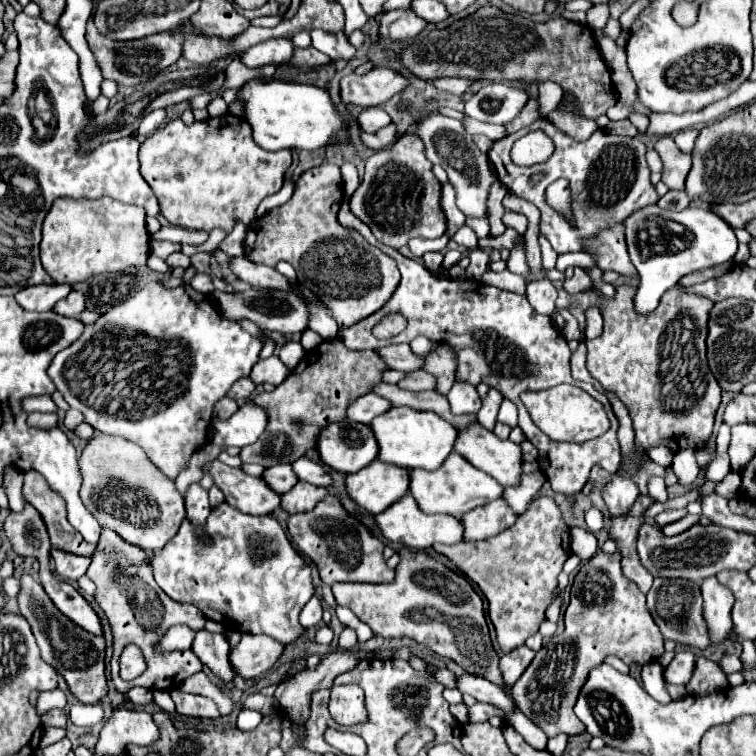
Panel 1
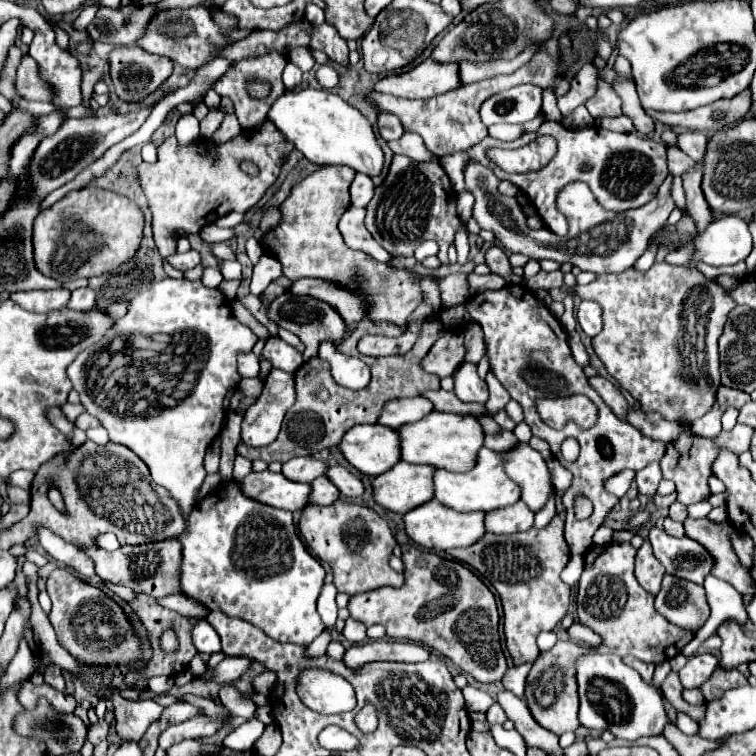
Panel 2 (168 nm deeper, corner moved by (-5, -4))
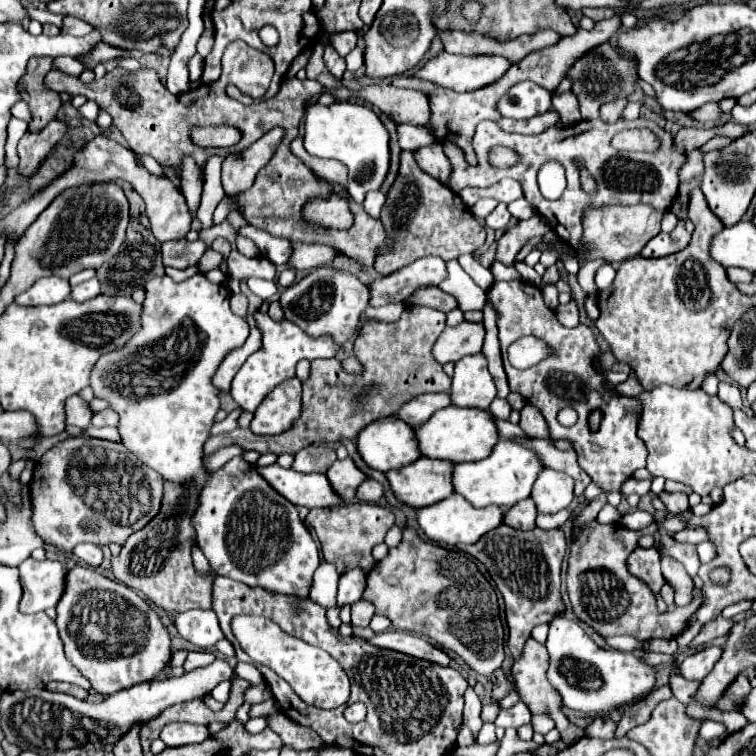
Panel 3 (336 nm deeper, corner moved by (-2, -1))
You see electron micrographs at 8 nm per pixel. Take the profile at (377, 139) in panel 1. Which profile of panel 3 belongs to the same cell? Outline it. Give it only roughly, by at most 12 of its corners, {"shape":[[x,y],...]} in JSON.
{"shape":[[442,145],[414,153],[418,165],[450,187],[450,161]]}

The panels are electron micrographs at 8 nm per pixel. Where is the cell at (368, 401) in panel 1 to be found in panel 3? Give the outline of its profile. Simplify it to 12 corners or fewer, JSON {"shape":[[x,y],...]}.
{"shape":[[428,393],[408,401],[398,417],[416,427],[438,409],[452,405],[448,393]]}

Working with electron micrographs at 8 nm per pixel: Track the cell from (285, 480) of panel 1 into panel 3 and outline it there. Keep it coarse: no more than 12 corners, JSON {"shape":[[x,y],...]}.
{"shape":[[308,445],[294,455],[292,469],[326,473],[336,461],[330,445]]}

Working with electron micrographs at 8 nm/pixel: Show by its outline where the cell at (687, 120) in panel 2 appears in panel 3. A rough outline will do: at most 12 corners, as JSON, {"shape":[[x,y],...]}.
{"shape":[[706,103],[692,113],[698,121],[718,121],[718,103]]}

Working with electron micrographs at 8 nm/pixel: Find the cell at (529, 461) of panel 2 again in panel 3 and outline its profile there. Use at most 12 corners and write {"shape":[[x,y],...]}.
{"shape":[[544,469],[534,483],[538,513],[556,513],[574,499],[574,479]]}

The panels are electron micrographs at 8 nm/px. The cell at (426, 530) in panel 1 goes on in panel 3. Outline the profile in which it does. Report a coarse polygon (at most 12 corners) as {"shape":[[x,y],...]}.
{"shape":[[458,493],[424,509],[418,523],[442,547],[476,543],[502,525],[498,505]]}

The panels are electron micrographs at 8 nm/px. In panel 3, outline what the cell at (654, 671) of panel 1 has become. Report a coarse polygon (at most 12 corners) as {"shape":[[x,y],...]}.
{"shape":[[706,721],[700,737],[706,741],[724,739],[726,727],[718,721]]}

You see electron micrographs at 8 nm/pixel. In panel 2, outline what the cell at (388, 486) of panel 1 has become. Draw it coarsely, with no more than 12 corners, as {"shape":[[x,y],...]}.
{"shape":[[397,462],[371,478],[373,500],[409,512],[431,500],[429,466]]}

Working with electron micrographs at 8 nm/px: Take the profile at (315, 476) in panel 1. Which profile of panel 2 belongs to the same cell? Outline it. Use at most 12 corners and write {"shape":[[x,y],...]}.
{"shape":[[331,466],[325,476],[347,498],[363,492],[363,484],[343,466]]}

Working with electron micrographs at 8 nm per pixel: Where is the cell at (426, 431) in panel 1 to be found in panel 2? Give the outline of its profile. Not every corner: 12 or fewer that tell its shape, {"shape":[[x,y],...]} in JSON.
{"shape":[[431,410],[397,430],[401,458],[449,472],[473,468],[475,416]]}

